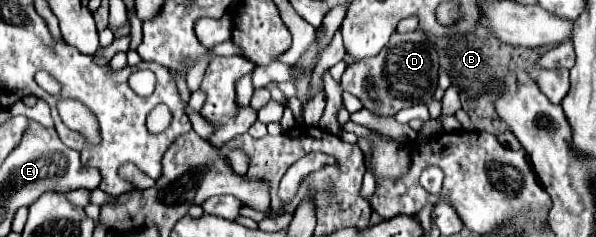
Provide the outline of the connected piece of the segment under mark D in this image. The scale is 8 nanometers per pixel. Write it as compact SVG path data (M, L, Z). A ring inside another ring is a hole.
M416 29L410 33L394 33L388 45L376 55L366 57L354 65L348 65L342 81L342 89L356 95L364 109L380 115L380 117L394 117L400 109L412 107L418 103L428 103L434 97L438 87L438 53L432 41ZM390 51L390 59L388 59Z

